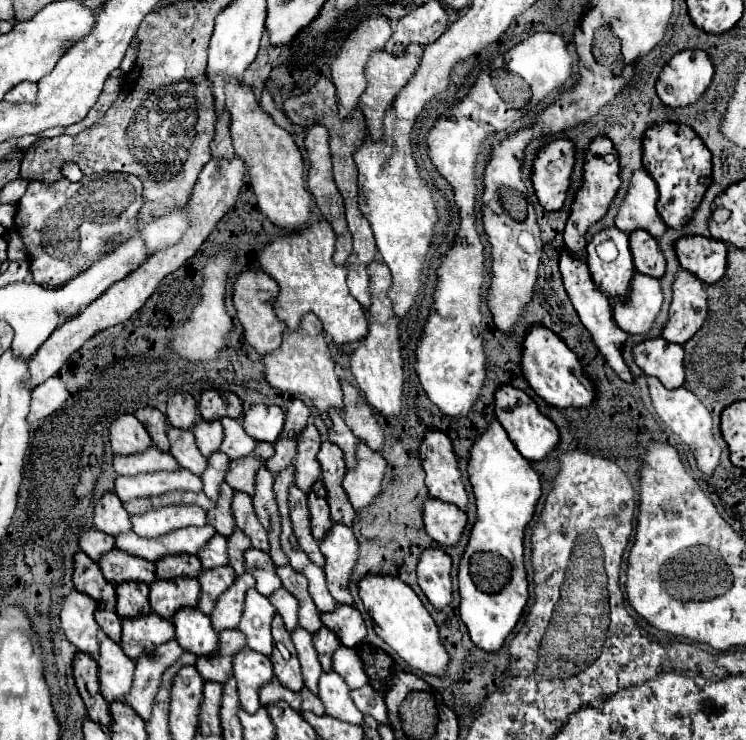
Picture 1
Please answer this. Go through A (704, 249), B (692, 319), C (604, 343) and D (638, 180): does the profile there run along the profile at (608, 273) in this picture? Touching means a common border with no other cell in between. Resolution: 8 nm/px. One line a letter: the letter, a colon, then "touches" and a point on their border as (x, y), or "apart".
A: apart
B: apart
C: touches (593, 280)
D: touches (621, 230)

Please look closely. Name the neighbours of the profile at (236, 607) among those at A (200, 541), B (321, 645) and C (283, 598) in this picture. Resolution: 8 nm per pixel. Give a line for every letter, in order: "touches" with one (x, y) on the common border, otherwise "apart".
A: apart
B: apart
C: apart

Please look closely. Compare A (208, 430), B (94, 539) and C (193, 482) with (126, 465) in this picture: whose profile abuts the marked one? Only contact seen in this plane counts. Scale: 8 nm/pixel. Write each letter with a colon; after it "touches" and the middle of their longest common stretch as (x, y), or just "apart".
A: apart
B: apart
C: touches (149, 473)

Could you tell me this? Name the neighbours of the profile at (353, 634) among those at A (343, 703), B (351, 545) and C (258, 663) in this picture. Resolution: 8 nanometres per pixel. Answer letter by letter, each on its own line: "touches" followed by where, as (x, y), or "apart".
A: apart
B: touches (346, 604)
C: apart

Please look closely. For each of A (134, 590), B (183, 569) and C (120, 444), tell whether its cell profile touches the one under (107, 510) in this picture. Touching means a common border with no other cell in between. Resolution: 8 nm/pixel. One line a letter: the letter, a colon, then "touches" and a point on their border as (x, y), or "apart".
A: apart
B: apart
C: apart

